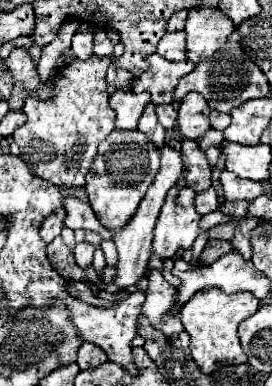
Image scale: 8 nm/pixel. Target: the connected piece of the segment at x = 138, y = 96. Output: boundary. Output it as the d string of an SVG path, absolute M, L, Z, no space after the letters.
M133 87L115 89L109 105L117 113L115 129L137 129L137 121L143 113L143 107L149 103L149 93L133 93Z

